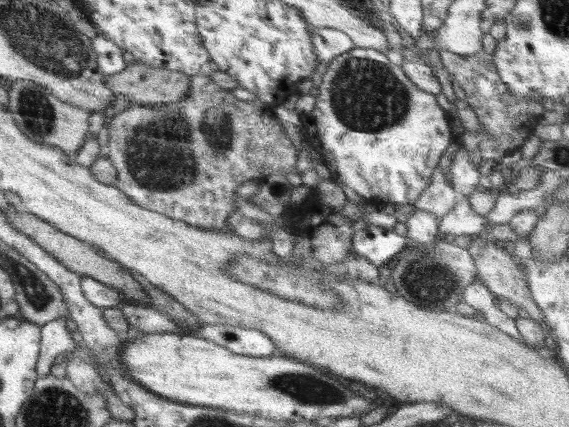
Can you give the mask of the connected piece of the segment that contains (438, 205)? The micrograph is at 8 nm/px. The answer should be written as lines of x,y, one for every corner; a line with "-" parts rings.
437,165
431,184
412,203
417,210
431,212
437,218
437,221
453,209
459,197
452,189
448,176
441,173
441,170

